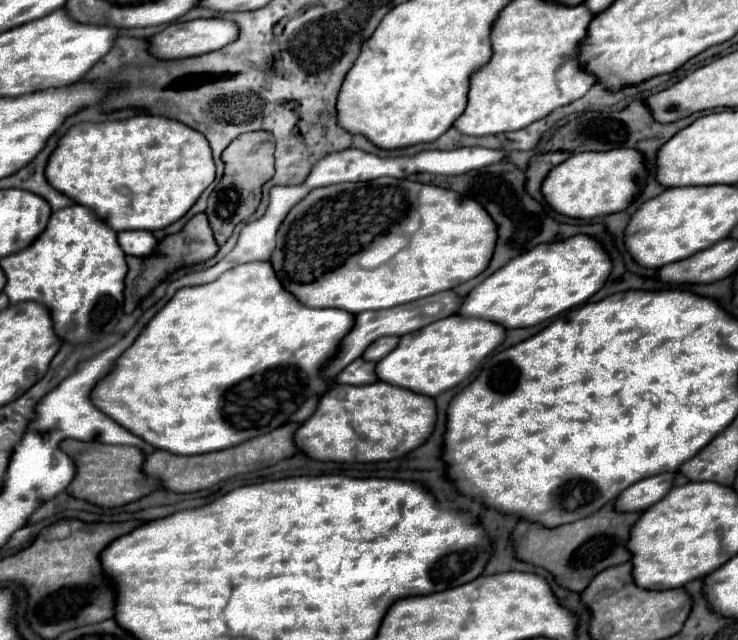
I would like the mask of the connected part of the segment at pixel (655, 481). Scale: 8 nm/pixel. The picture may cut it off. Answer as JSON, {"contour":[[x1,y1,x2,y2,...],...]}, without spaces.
{"contour":[[675,473,641,479,619,495,617,509,619,511,645,511,657,501,661,501,673,489,673,483,675,483]]}

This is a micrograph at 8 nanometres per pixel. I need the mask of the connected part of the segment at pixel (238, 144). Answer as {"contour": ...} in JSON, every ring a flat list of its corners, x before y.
{"contour":[[253,131,239,135,221,155,225,163,225,175,215,187,215,191,209,195,209,203,205,209,205,215,209,219,209,225,213,227,213,237,217,245,221,247,233,233,235,225,249,219,261,201,261,187,267,183,275,169,273,169,273,151,275,151,275,139,267,131]]}

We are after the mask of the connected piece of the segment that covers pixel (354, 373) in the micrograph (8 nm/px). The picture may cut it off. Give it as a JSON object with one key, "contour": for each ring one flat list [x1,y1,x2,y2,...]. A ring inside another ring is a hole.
{"contour":[[359,357,353,363,349,363,349,367,345,367,345,371,341,371,341,375,337,375,337,383,349,383,349,385,375,383,377,381,375,367,377,367,375,363,369,363,363,357]]}

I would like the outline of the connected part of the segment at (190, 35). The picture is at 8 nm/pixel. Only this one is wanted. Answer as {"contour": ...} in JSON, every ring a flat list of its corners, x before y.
{"contour":[[211,17,211,19,195,19,187,23,173,23,165,27,161,33,151,37,149,41,149,51,159,57,159,59,179,59,179,57,193,57,201,53,211,53,217,51,225,45,229,45,233,39,237,39,239,27,233,21]]}

